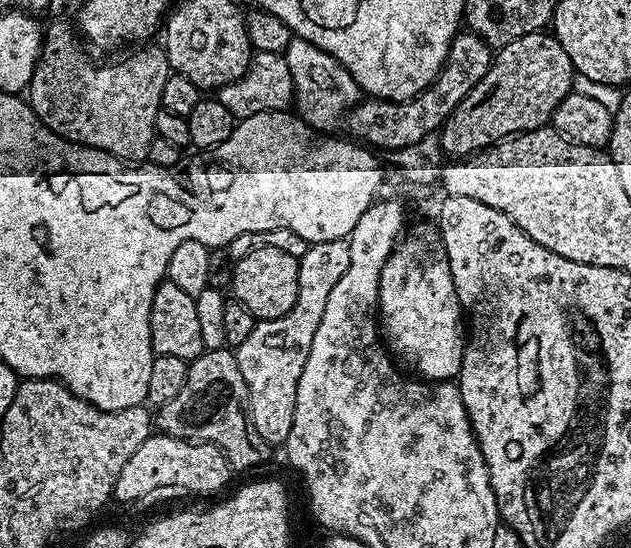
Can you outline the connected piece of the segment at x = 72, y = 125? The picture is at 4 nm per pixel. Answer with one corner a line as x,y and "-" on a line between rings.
56,23
47,28
42,43
40,62
32,75
30,106
42,120
45,128
56,132
68,141
75,141
86,147
96,147
107,151
121,161
140,161
147,156
148,143
154,137
156,112
161,110
160,98
166,85
170,68
168,57
159,46
149,51
140,51
121,63
112,63
109,67
91,67
80,52
80,43
76,40
75,30
67,31
62,24

